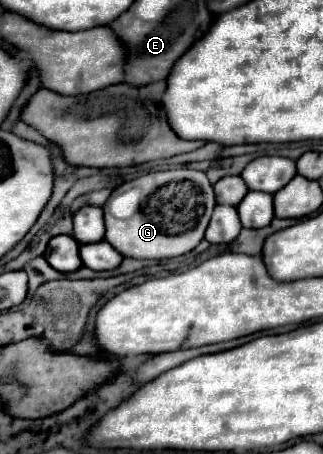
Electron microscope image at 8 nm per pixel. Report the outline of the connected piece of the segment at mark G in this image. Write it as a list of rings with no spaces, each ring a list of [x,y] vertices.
[[[155,171],[125,185],[141,189],[139,211],[131,219],[115,219],[105,207],[105,241],[111,243],[111,247],[115,247],[123,257],[169,259],[185,255],[199,245],[209,225],[213,207],[217,205],[213,187],[203,171]]]

